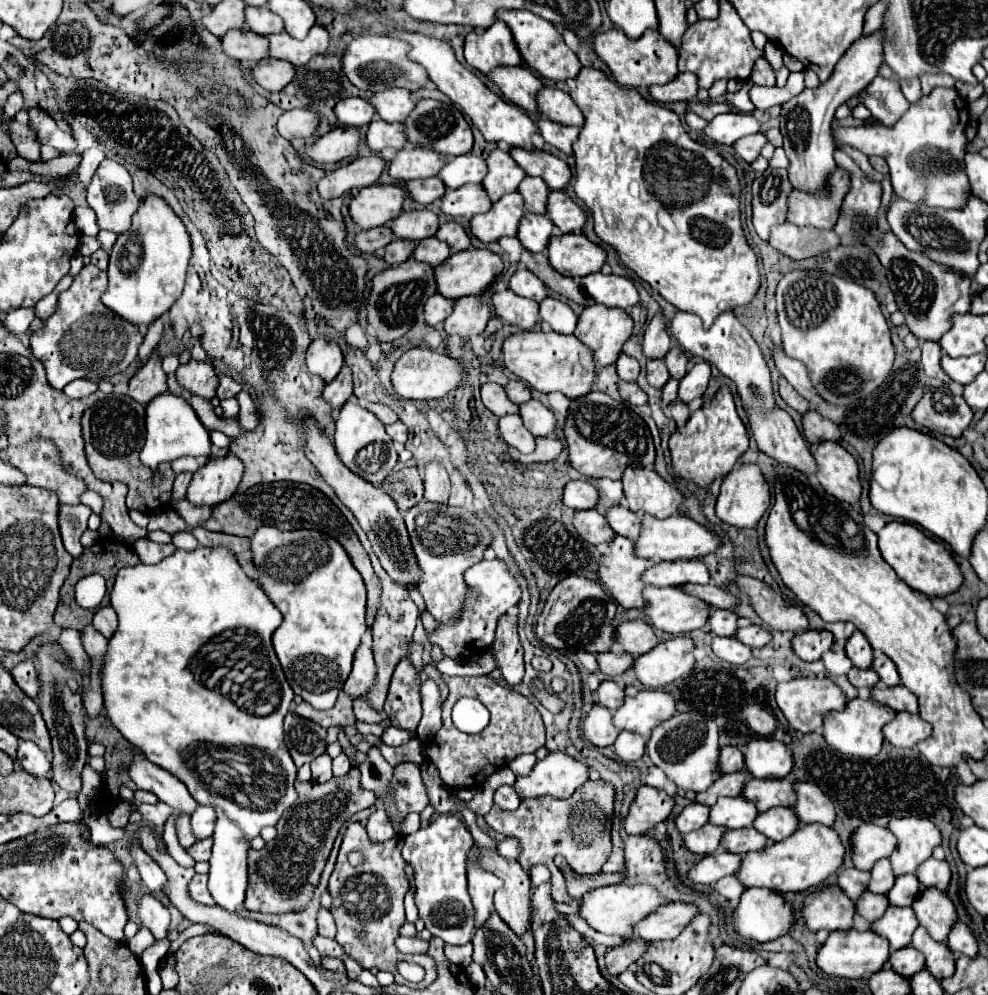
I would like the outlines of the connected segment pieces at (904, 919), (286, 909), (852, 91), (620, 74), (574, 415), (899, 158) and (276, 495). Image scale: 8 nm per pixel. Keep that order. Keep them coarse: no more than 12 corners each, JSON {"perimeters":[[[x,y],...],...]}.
{"perimeters":[[[891,907],[871,931],[885,937],[891,951],[911,943],[917,923],[911,907]],[[357,767],[295,783],[249,851],[247,911],[307,909],[341,825],[375,803]],[[879,31],[855,41],[827,81],[783,103],[795,189],[835,169],[835,109],[877,75]],[[659,31],[595,33],[597,57],[623,87],[669,83],[677,49]],[[603,391],[571,401],[563,433],[585,477],[651,467],[647,423]],[[935,89],[893,127],[835,127],[899,199],[961,209],[967,103]],[[255,485],[203,527],[251,537],[261,525],[321,529],[343,545],[377,613],[379,577],[343,513],[315,487]]]}

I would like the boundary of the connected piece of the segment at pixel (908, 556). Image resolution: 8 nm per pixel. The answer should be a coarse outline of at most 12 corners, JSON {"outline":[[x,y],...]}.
{"outline":[[911,523],[879,533],[883,559],[927,597],[963,577],[947,547]]}

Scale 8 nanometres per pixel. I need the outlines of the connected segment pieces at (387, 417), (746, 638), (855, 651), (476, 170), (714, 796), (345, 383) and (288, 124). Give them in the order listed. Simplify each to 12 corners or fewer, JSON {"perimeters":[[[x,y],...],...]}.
{"perimeters":[[[369,403],[367,409],[383,423],[391,425],[399,417],[387,407]],[[759,625],[737,629],[735,639],[753,647],[771,641],[771,633]],[[855,631],[845,653],[859,669],[869,669],[873,649],[861,631]],[[449,157],[439,177],[447,189],[481,183],[485,159]],[[747,771],[721,775],[697,803],[713,805],[719,797],[739,795]],[[349,367],[325,385],[323,399],[341,409],[353,393]],[[309,109],[285,111],[277,131],[285,139],[311,137],[319,117]]]}

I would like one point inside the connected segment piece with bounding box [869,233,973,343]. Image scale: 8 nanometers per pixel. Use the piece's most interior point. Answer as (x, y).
(927, 295)

